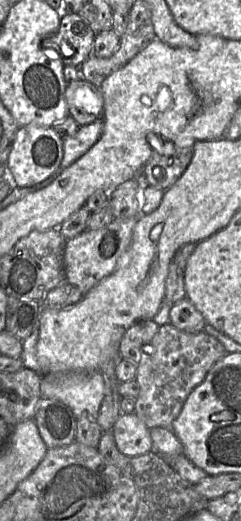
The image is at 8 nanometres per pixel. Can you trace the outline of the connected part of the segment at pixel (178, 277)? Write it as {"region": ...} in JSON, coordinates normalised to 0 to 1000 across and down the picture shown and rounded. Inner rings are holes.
{"region":[[[788,466],[743,476],[714,495],[693,534],[685,537],[680,576],[705,585],[726,585],[772,570],[763,520],[780,495],[809,480],[813,468]]]}

